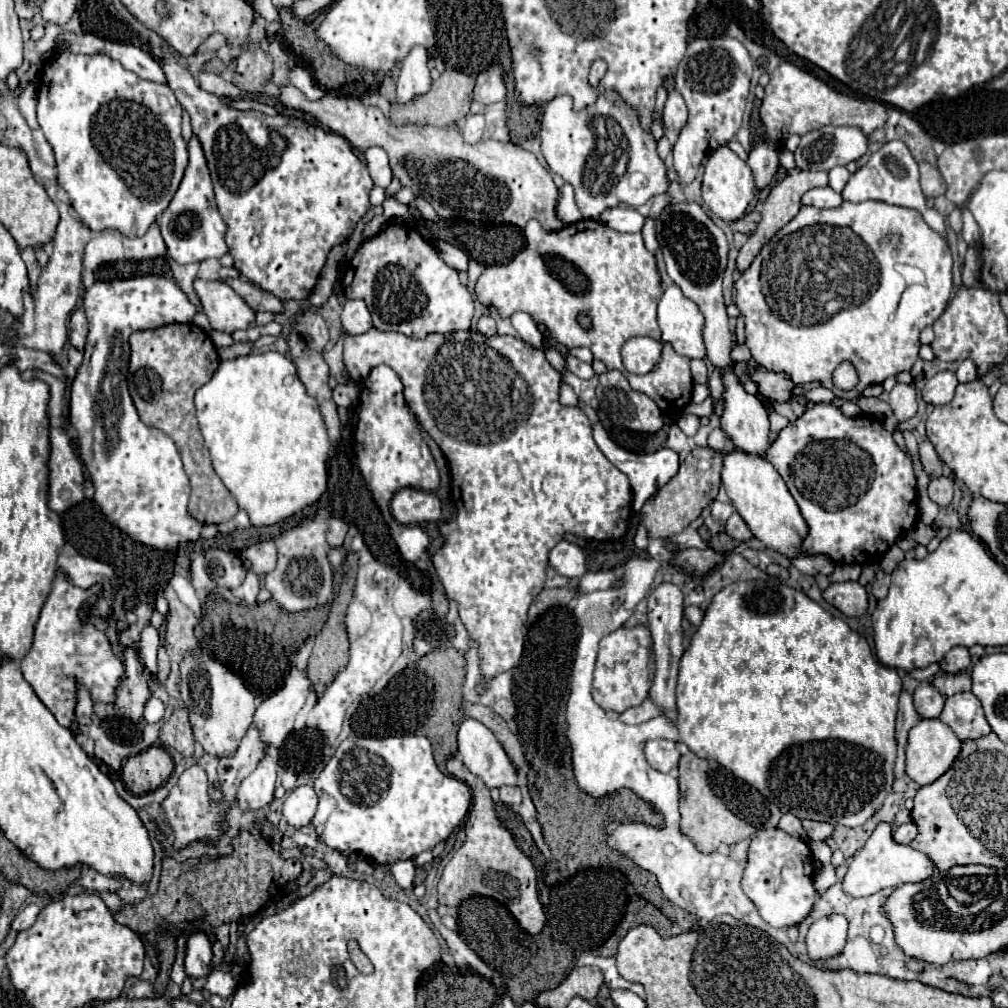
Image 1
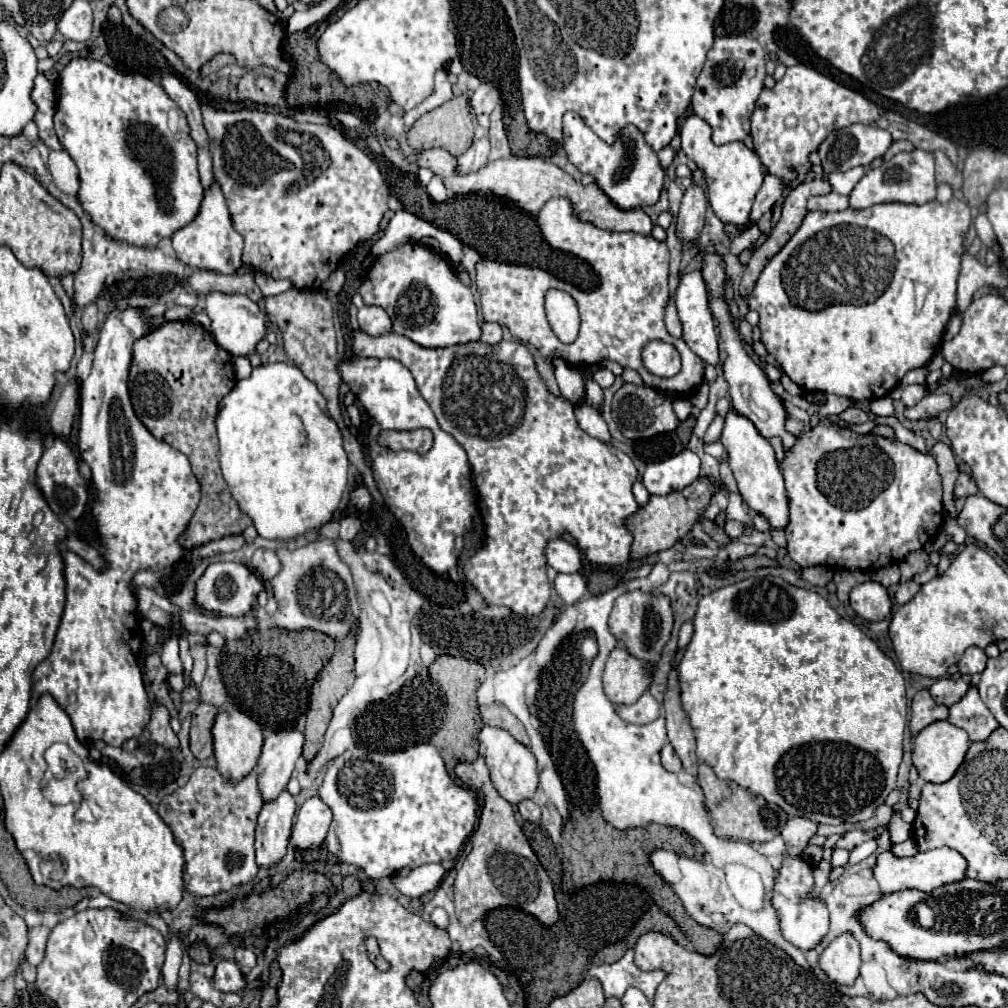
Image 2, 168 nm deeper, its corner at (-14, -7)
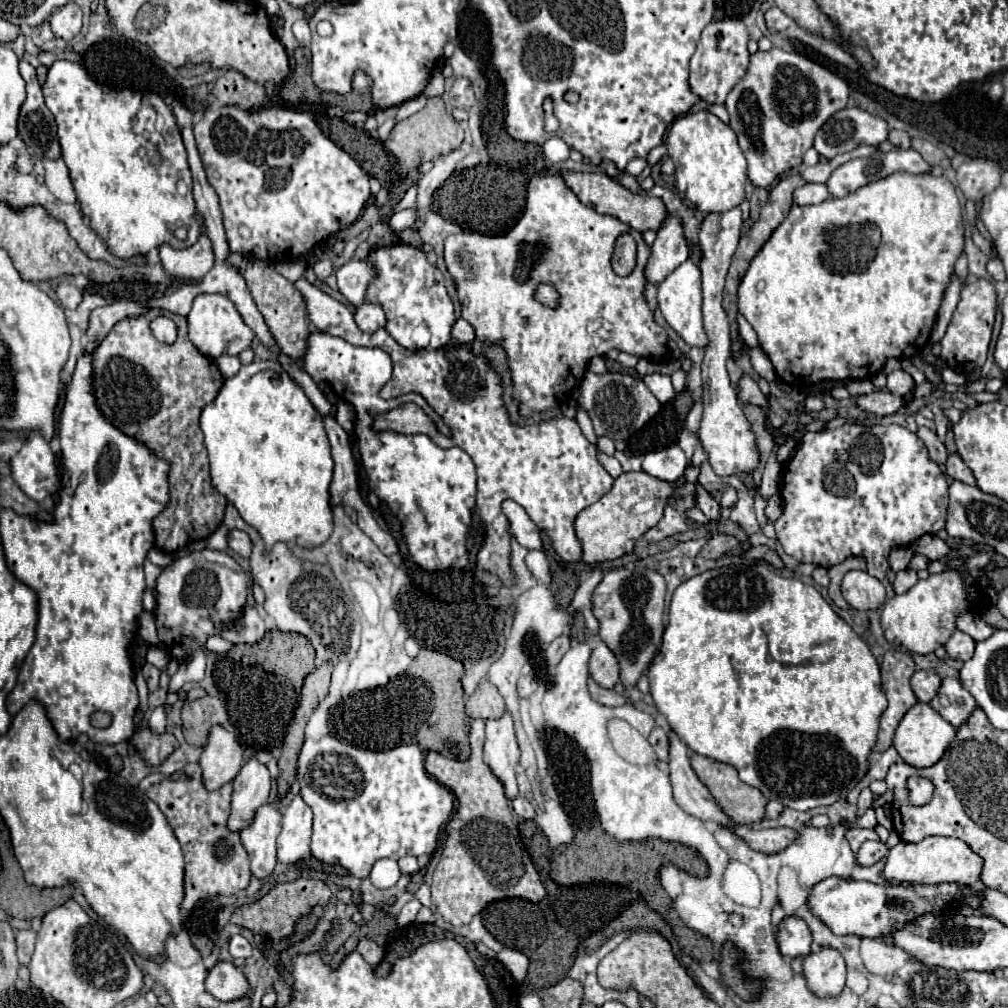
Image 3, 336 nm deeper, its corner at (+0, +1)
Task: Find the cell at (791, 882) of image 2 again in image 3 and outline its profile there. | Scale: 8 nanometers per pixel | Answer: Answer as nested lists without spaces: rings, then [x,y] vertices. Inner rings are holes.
[[[786,916],[780,922],[776,940],[778,940],[780,952],[784,956],[794,958],[794,956],[806,956],[806,954],[810,954],[810,944],[812,944],[810,928],[798,916]]]

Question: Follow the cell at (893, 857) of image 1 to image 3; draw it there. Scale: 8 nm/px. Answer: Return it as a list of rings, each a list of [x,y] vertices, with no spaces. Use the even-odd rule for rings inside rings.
[[[930,836],[918,844],[900,842],[890,848],[886,866],[882,876],[890,884],[942,884],[942,882],[958,882],[958,884],[974,884],[980,880],[982,858],[970,852],[968,844],[958,838],[946,836]]]

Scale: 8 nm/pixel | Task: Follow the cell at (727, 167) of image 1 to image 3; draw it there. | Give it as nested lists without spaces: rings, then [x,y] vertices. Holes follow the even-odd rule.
[[[688,112],[674,120],[668,130],[668,154],[676,164],[676,188],[686,194],[704,214],[726,212],[744,200],[746,158],[738,146],[738,138],[730,126],[720,122],[712,112]]]

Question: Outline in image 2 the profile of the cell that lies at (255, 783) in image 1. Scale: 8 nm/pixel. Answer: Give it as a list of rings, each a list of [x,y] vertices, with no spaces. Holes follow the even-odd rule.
[[[288,790],[262,806],[256,826],[256,862],[260,868],[276,866],[286,856],[294,810],[296,804]]]

